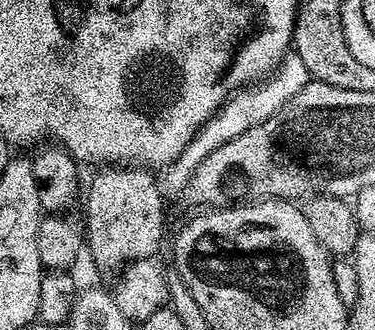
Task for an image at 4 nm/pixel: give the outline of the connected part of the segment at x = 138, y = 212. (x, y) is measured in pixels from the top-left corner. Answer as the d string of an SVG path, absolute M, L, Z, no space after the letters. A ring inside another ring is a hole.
M109 166L108 168L101 168L96 171L97 174L93 178L93 183L89 186L89 195L85 198L85 222L83 221L83 242L87 247L87 254L93 257L93 262L102 270L103 273L109 274L120 271L122 268L129 265L130 262L136 260L136 258L152 258L158 252L157 249L161 246L161 241L165 238L165 202L163 197L162 187L153 179L154 171L149 168L142 168L140 166Z

